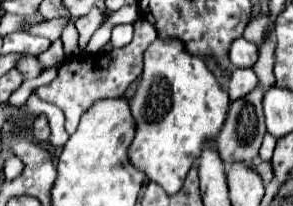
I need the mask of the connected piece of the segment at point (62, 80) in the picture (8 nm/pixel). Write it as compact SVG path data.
M137 19L133 23L135 27L135 35L133 41L121 49L113 49L111 53L99 53L99 55L79 55L73 61L69 61L67 65L61 67L59 77L37 89L37 93L41 95L43 101L49 101L53 105L57 105L63 113L65 113L65 129L67 133L75 133L81 115L99 99L115 99L121 97L125 93L125 89L141 75L143 71L143 51L147 49L149 43L155 41L157 31L153 29L153 25L145 19Z

